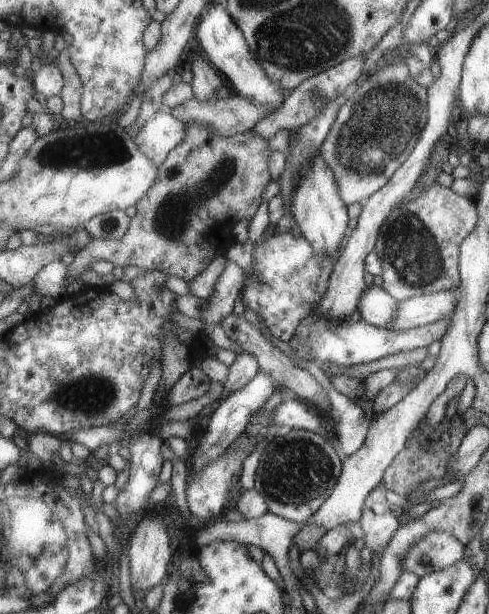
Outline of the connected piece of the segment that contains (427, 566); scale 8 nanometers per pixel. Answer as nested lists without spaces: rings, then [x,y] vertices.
[[[434,529],[408,550],[401,560],[401,570],[422,579],[453,566],[465,556],[464,553],[466,546],[454,534]]]

